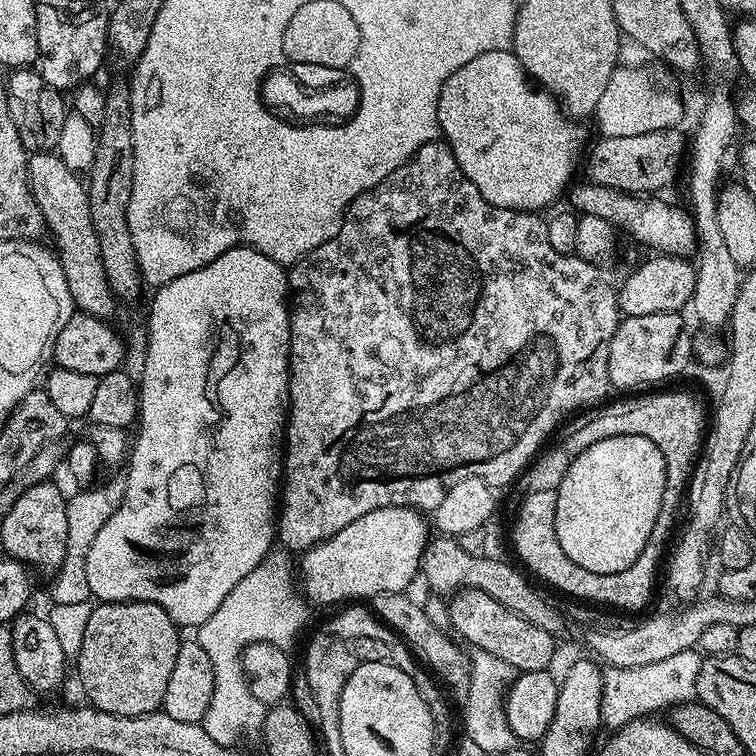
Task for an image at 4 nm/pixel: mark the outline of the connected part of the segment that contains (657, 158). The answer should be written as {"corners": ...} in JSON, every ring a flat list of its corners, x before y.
{"corners":[[679,127,654,130,633,137,598,139,588,156,587,179,607,188,617,188,629,194,660,194,676,180,680,172,680,159,686,156,686,138]]}

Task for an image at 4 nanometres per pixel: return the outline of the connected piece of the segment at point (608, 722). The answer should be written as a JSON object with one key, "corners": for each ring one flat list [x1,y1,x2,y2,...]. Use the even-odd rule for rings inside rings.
{"corners":[[697,649,679,651,647,666,607,667,602,675,601,723,610,730,621,728,632,720,641,719,656,710,689,703,696,696,698,670,703,655]]}

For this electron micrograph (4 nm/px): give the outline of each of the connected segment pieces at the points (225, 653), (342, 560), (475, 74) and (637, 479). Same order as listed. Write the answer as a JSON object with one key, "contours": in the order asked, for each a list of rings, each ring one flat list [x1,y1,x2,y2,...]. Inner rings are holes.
{"contours":[[[279,551,265,556,261,564,250,570,250,574,226,594,222,606,218,606,218,610,214,610,198,629,202,650,206,650,210,662,214,662,214,694,210,696,206,727,210,738,225,746,243,736,252,736,255,732,257,735,264,726,266,706,254,696,244,674,245,648,258,642,270,642,279,648,291,649,308,616,309,605,298,588,296,593,292,585,292,568,283,556,285,553],[232,736,236,740,232,740]],[[402,504,370,510,370,514,354,518,350,526,342,526,338,534,307,549,300,564,307,599,339,605,364,598,360,596,371,598,383,592,405,591,407,584,421,571,424,549,430,541,428,524,420,520,416,511,415,507]],[[489,48,484,54,472,56,442,86,438,122,443,139,464,171,464,177,494,206,513,208,515,212,536,212,565,195,573,179,576,155,584,144,584,132,563,111,556,112,552,99,551,91,533,83,516,53,504,48]],[[611,436,602,442,594,442,590,450,582,450,566,472,566,478,556,488,556,528,558,540,566,554,579,566,596,574,612,574,626,570,642,554,654,522,662,506,662,494,666,490,666,462,662,450,641,436]]]}

